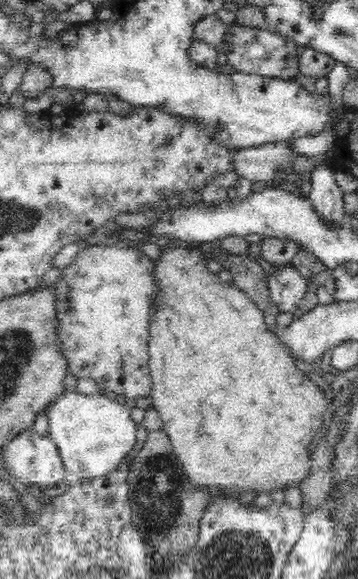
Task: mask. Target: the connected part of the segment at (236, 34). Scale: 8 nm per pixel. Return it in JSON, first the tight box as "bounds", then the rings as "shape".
{"bounds":[220,25,300,81],"shape":[[[228,25],[224,40],[220,48],[226,51],[227,64],[240,73],[262,75],[285,81],[294,80],[296,74],[300,74],[300,61],[296,43],[269,28],[245,27],[244,25]]]}

